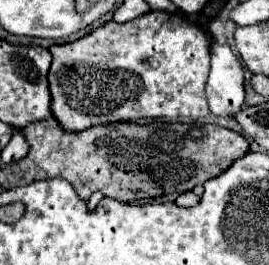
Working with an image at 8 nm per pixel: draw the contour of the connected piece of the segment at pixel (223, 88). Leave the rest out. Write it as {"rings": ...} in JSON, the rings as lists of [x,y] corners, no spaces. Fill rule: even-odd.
{"rings":[[[227,44],[211,46],[211,72],[207,80],[209,110],[217,116],[235,116],[243,108],[243,68]]]}

